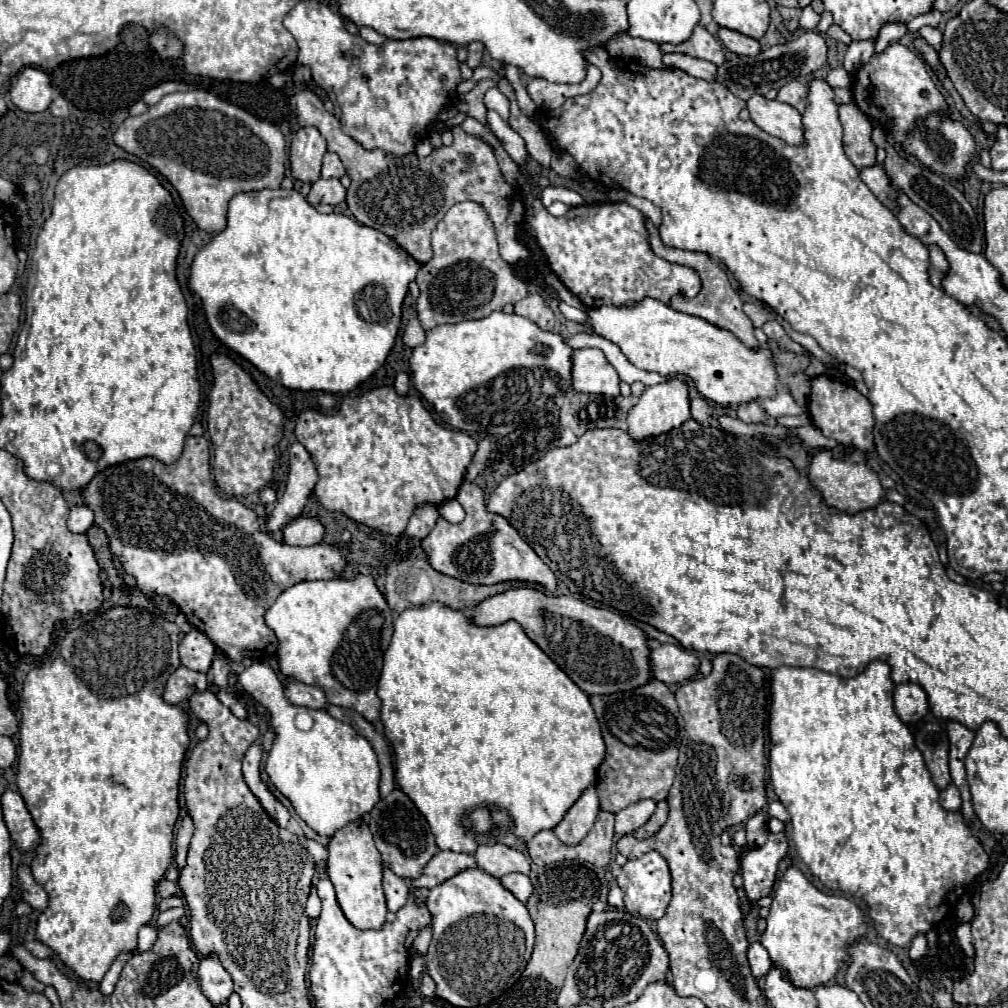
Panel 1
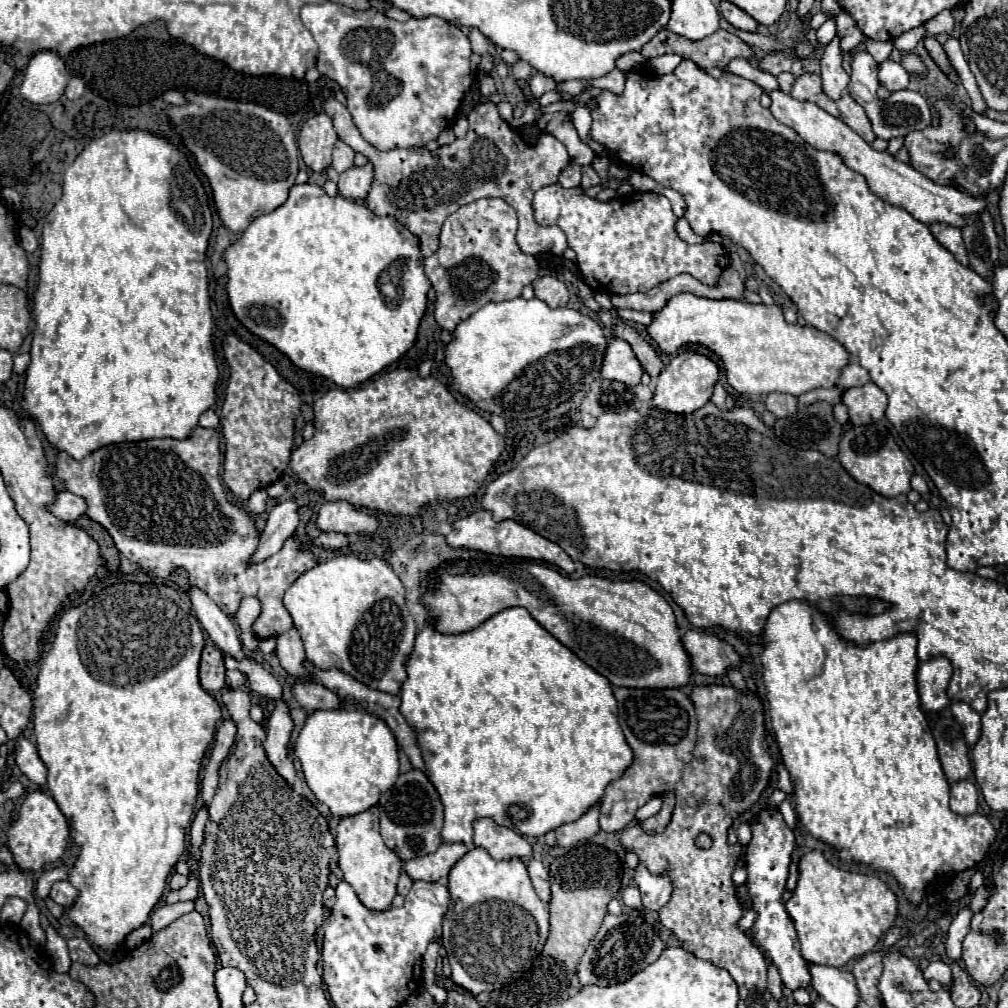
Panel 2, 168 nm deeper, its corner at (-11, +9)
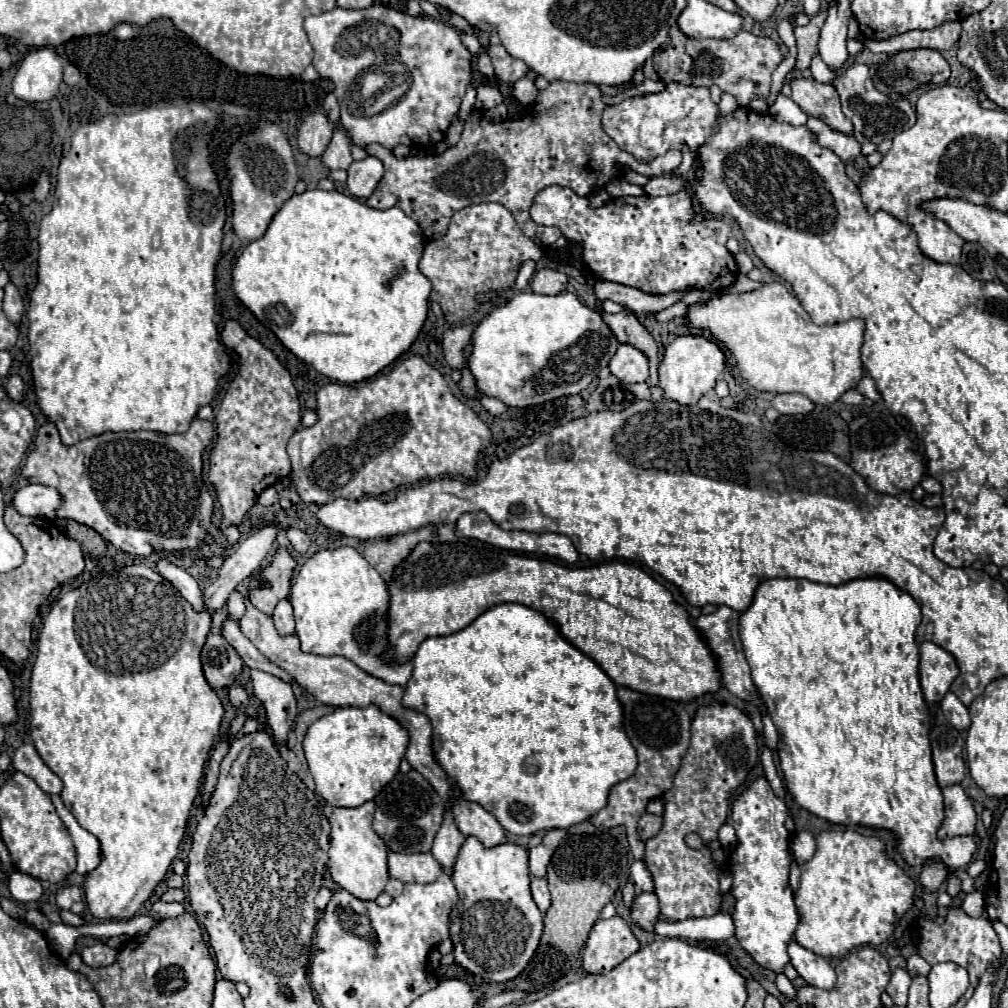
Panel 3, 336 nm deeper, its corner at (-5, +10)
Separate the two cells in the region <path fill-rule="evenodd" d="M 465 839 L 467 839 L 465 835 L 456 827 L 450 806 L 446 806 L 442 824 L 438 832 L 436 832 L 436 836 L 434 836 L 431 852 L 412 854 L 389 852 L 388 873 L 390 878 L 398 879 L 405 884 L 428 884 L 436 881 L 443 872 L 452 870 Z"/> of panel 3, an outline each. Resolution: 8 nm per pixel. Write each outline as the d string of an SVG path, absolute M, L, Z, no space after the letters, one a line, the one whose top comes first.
M446 806L442 824L434 836L431 848L435 861L438 861L446 871L452 870L465 839L465 835L456 827L450 806Z
M389 852L388 873L402 883L428 884L436 881L445 868L435 861L431 852L425 853L396 853Z

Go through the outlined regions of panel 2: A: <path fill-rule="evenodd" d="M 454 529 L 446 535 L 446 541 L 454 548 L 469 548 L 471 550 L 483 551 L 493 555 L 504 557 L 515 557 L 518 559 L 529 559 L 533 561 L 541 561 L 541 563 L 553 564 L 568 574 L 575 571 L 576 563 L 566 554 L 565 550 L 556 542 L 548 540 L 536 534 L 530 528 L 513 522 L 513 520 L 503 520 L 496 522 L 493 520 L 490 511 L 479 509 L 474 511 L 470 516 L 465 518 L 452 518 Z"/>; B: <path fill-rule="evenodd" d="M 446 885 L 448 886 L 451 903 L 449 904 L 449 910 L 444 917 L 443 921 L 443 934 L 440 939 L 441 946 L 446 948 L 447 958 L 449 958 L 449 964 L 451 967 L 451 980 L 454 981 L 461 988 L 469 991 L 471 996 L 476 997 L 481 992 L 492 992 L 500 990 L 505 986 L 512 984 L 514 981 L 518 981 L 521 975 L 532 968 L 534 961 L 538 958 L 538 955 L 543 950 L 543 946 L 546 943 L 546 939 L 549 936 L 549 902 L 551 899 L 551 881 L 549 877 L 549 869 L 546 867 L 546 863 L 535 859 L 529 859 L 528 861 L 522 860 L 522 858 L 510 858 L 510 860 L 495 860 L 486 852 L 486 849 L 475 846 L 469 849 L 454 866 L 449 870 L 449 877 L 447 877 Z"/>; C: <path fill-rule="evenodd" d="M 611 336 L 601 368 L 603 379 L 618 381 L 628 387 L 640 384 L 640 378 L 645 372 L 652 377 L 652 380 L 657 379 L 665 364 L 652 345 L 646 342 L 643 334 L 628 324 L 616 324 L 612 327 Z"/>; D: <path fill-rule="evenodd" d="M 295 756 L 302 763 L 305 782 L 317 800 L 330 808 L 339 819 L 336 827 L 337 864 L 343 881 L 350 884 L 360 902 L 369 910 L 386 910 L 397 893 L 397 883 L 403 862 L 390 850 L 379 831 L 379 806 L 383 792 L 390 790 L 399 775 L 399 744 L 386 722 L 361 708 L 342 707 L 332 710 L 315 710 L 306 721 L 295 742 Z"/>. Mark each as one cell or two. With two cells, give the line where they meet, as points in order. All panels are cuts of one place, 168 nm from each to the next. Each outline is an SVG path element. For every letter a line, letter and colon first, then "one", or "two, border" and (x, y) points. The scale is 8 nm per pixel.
A: one
B: two, border (526, 862), (526, 869), (533, 890), (543, 901), (548, 903)
C: two, border (612, 337), (623, 339), (631, 347), (639, 364), (645, 371)
D: two, border (376, 805), (357, 813), (339, 819)

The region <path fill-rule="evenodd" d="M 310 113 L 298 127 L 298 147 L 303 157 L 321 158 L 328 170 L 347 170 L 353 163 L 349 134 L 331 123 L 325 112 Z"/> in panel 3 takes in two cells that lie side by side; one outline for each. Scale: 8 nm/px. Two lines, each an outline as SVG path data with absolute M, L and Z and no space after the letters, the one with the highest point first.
M310 111L298 127L298 147L304 158L321 158L330 144L336 125L330 122L325 112Z
M336 126L330 144L322 154L321 161L328 170L347 170L353 163L351 145L352 142L346 130Z

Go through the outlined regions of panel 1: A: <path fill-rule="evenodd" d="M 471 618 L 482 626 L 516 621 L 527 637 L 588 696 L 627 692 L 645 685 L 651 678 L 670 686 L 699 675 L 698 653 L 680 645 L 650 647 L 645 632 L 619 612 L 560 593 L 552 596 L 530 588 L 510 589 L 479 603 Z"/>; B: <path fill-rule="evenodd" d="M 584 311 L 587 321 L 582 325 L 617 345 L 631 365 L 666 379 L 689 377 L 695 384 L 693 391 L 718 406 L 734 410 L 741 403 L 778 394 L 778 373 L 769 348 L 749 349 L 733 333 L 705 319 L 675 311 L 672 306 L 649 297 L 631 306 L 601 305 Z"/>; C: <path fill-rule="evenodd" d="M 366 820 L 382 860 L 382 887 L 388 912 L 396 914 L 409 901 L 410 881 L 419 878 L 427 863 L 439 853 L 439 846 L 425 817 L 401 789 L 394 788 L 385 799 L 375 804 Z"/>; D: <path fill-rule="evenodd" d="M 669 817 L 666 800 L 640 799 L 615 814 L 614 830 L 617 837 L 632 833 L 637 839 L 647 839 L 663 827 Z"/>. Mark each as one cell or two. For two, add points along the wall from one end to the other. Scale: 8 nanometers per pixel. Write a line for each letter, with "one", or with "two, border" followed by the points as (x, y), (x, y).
A: two, border (651, 647), (647, 656), (647, 665), (652, 677)
B: one
C: two, border (383, 867), (387, 866), (409, 882)
D: two, border (656, 802), (655, 810), (649, 818), (632, 833)

